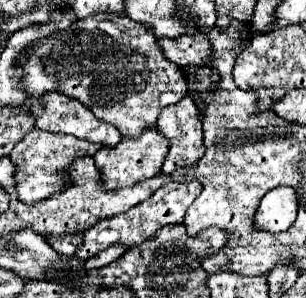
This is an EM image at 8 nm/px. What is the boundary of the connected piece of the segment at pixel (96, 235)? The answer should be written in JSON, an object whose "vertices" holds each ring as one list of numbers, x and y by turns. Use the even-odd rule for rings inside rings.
{"vertices":[[173,179,169,182,165,182,159,190,153,192,153,196,149,196,145,202,139,202,137,206,133,206,131,210,123,212,123,214,117,214,117,216,111,216,111,218,103,218,101,222,97,222,97,226,85,230,85,234,81,234,83,242,79,244,77,252,75,252,75,258,85,262,89,260,91,256,95,256,97,252,109,248,109,246,115,246,115,244,123,244,127,248,131,246,139,246,141,242,145,242,149,236,153,236,161,226,167,226,167,224,181,224,184,220,184,216,187,212,187,208,191,206,191,202,199,196,202,190,202,185,193,180,189,183,180,183]]}

